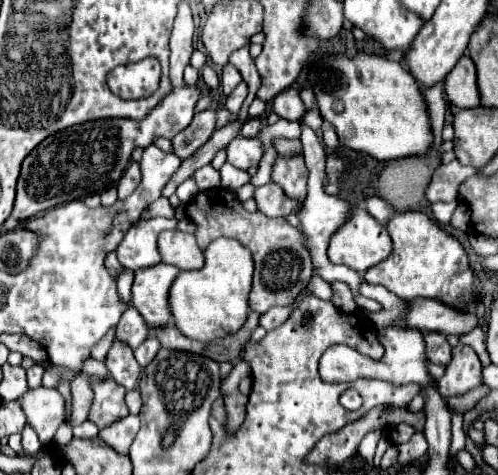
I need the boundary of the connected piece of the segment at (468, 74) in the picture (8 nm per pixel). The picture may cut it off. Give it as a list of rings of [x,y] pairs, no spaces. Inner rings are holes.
[[[461,57],[461,61],[447,75],[445,95],[459,109],[473,109],[481,105],[477,89],[477,71],[469,57]]]

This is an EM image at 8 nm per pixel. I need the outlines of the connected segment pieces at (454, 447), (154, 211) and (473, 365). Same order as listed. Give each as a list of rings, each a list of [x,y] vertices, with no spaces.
[[[453,413],[451,415],[453,421],[453,443],[451,443],[451,455],[457,455],[459,449],[465,447],[465,431],[463,431],[463,415],[461,413]]]
[[[159,197],[157,201],[153,201],[153,205],[149,205],[145,213],[141,213],[141,219],[153,219],[153,217],[167,217],[167,219],[175,217],[175,211],[165,197]]]
[[[469,345],[453,347],[453,357],[445,367],[445,375],[436,379],[435,384],[442,397],[463,395],[469,389],[481,385],[481,361]]]

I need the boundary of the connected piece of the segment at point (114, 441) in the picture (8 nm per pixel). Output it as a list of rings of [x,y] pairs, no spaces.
[[[127,415],[121,421],[115,421],[113,425],[107,425],[105,429],[101,429],[99,437],[119,453],[127,453],[137,431],[139,431],[139,417]]]

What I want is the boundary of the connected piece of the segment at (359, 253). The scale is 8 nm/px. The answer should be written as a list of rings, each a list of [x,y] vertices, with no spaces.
[[[357,207],[357,209],[353,209],[353,215],[347,219],[347,223],[331,237],[327,257],[331,263],[347,265],[349,269],[363,275],[367,269],[385,261],[391,251],[393,251],[393,241],[385,229],[385,225],[377,223],[365,209]]]

